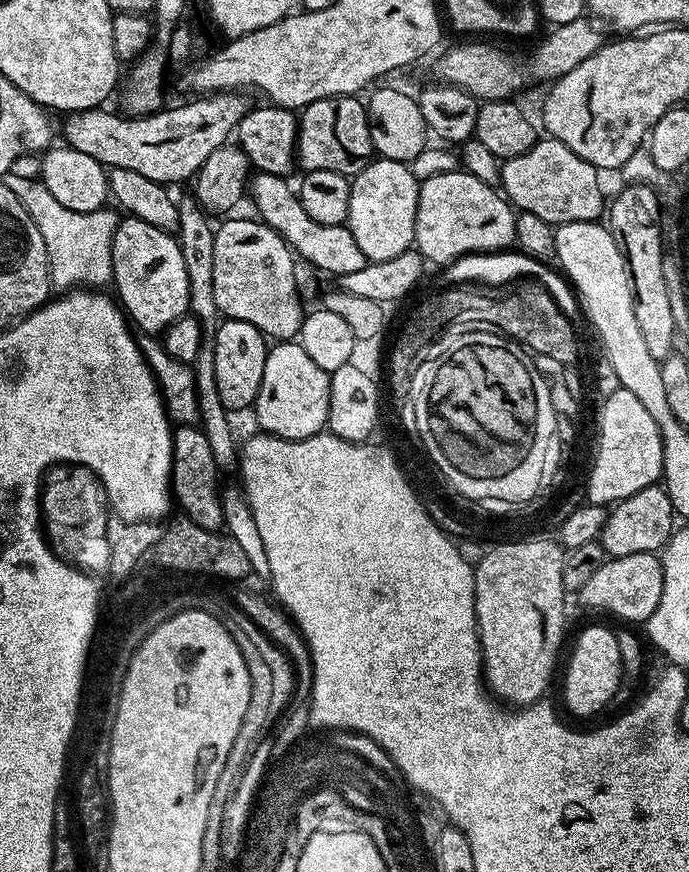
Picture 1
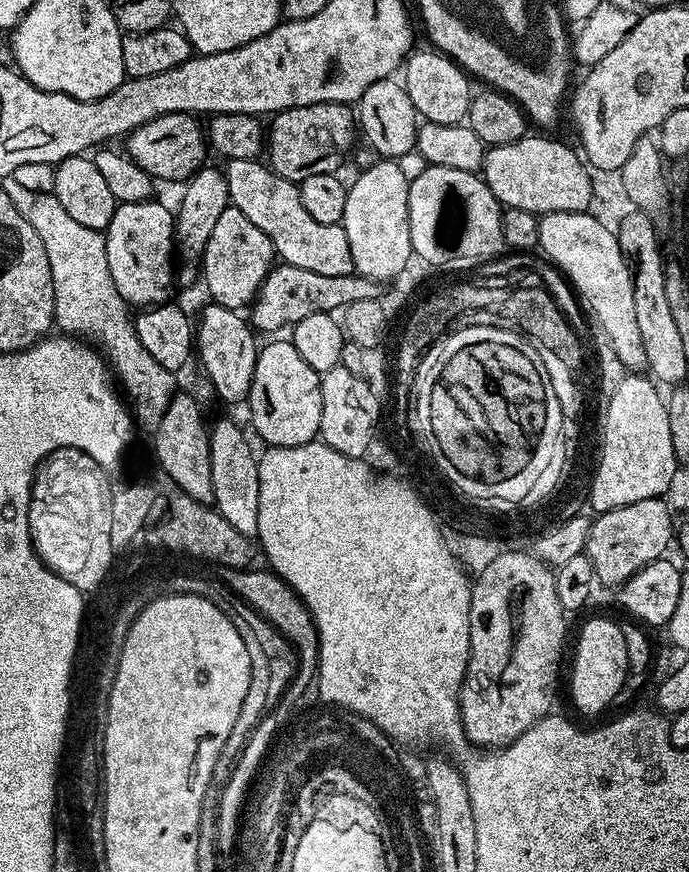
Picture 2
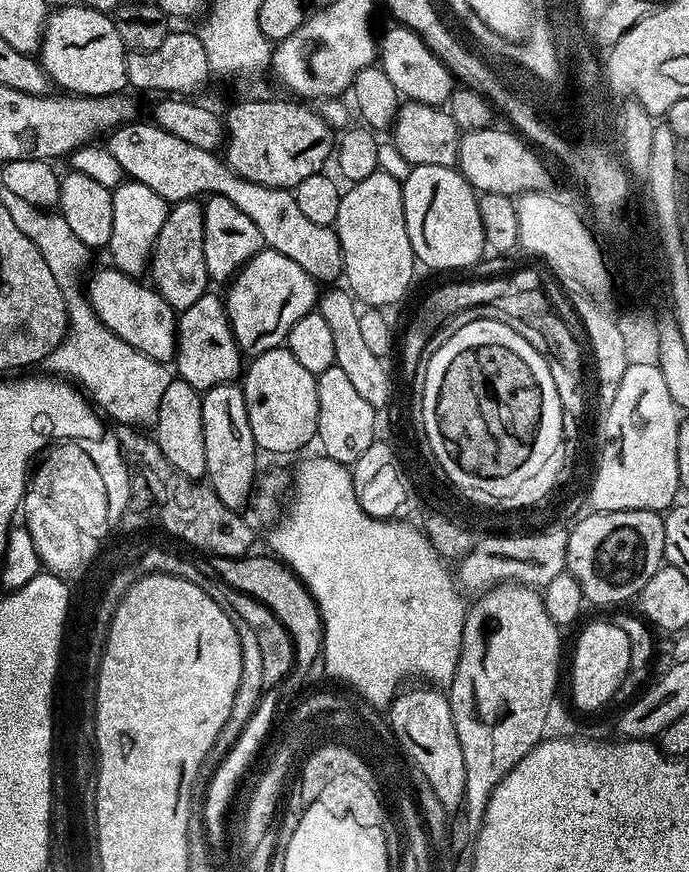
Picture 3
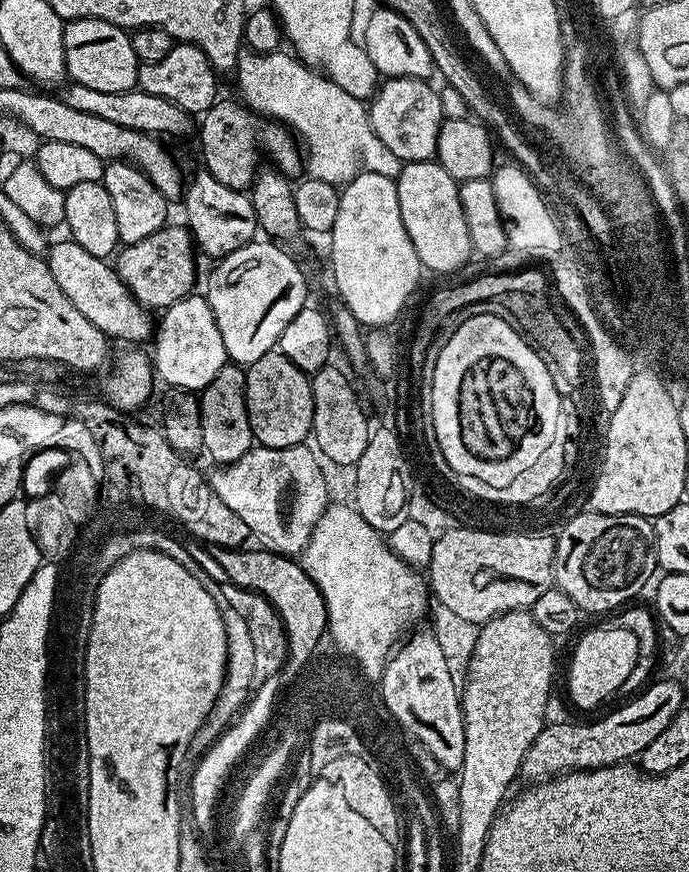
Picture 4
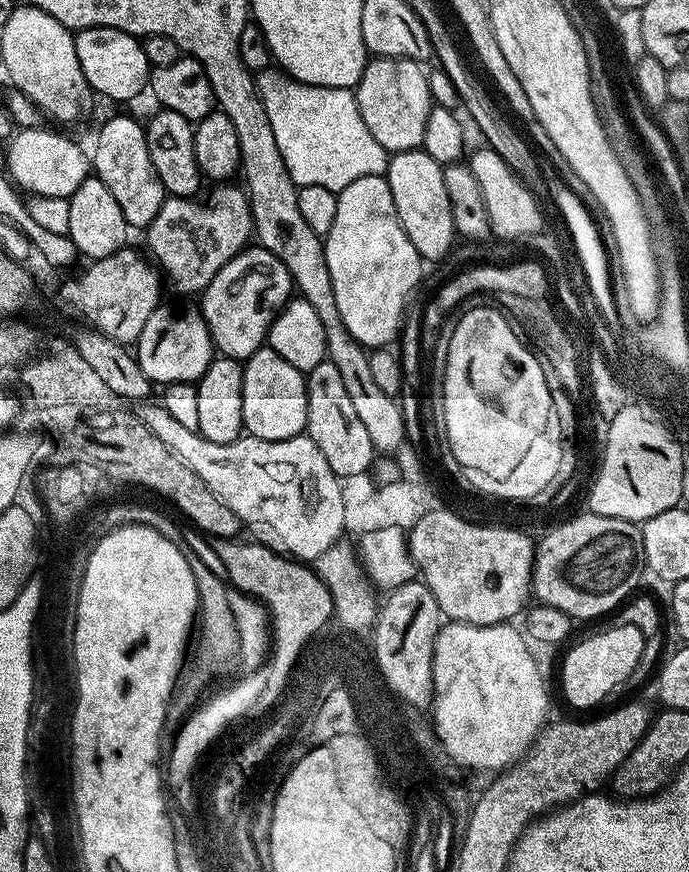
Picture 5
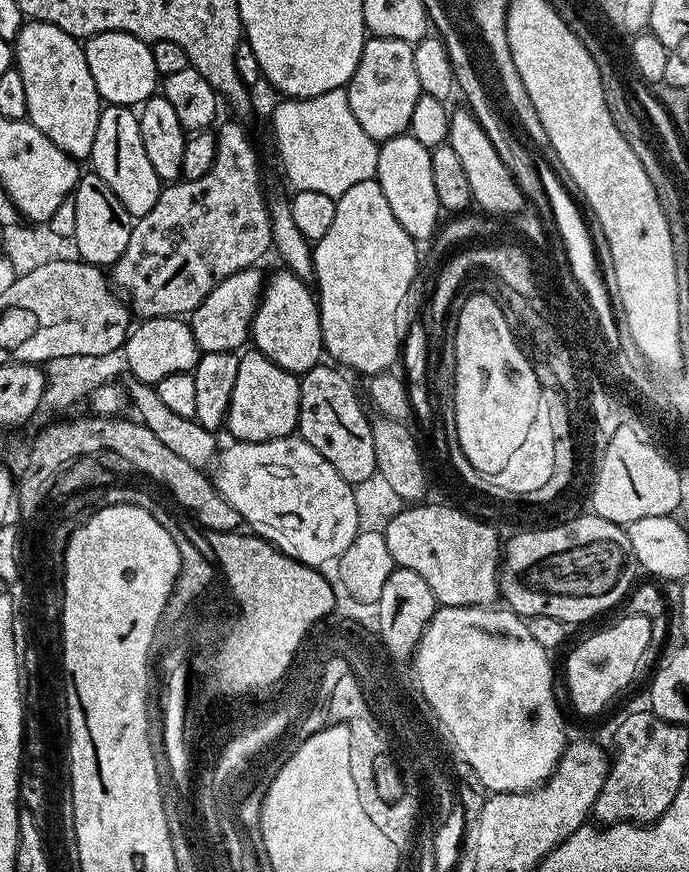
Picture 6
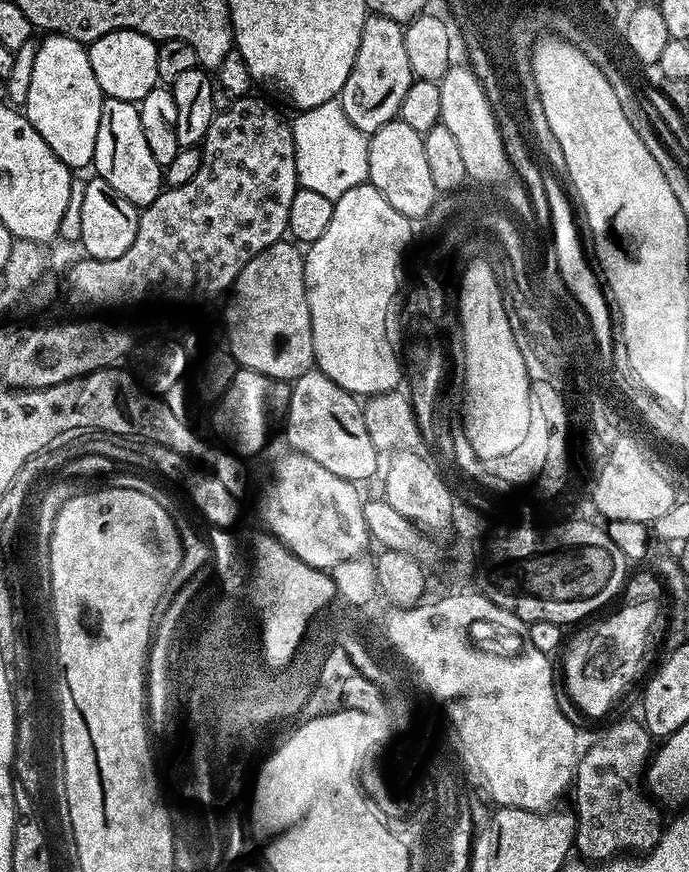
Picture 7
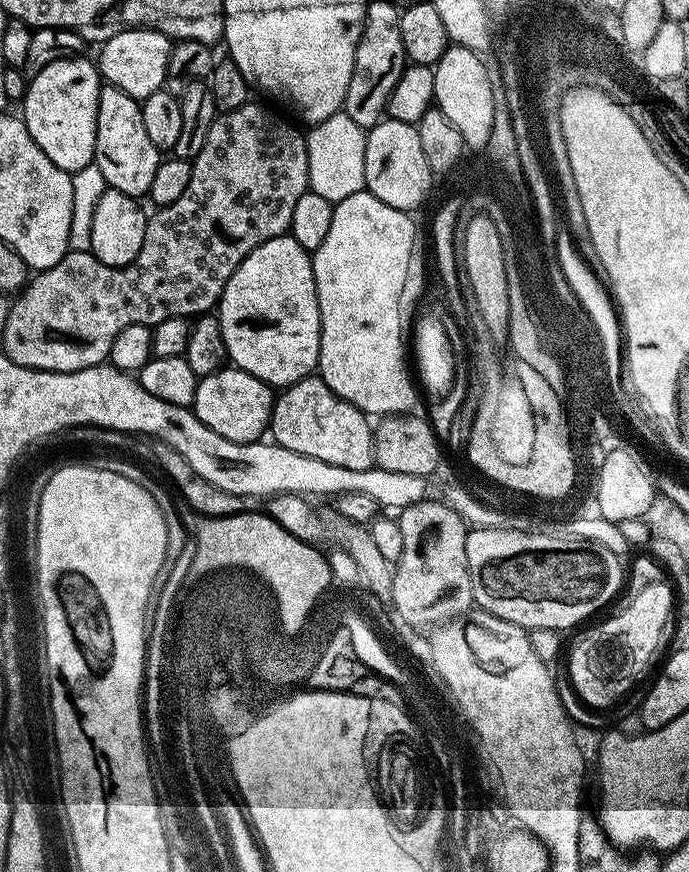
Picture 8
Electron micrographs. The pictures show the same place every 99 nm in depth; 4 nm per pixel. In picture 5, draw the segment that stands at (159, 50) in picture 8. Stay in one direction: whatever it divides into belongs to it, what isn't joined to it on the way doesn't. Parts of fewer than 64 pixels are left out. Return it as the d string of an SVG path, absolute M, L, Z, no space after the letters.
M81 28L75 33L78 66L86 74L86 82L93 93L112 100L132 100L150 84L150 65L144 45L137 37L117 28Z

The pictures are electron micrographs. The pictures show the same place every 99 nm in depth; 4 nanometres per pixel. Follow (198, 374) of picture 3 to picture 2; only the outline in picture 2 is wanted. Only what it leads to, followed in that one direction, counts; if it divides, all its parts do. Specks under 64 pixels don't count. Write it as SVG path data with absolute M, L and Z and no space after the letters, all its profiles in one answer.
M205 303L204 313L198 316L198 327L194 332L194 344L198 349L198 360L204 367L203 375L212 383L212 391L228 404L247 401L248 391L254 378L256 353L258 351L257 333L251 323L244 320L235 308L221 304Z

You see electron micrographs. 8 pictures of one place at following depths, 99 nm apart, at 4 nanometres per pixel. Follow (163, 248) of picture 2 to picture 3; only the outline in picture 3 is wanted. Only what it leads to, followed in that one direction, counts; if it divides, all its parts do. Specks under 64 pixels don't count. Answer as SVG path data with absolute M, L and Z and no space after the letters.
M125 179L124 183L112 189L112 205L114 206L114 230L110 230L110 242L106 249L112 255L111 267L125 272L127 276L143 277L149 271L152 259L152 247L156 245L158 230L162 230L162 222L166 222L166 214L170 207L150 186L142 186L142 182Z

